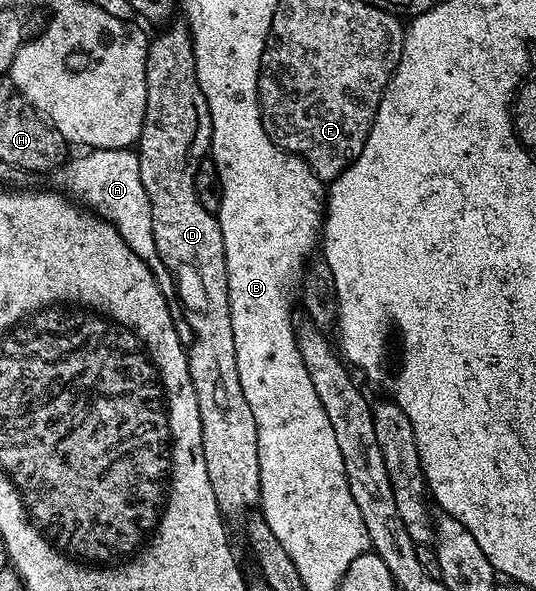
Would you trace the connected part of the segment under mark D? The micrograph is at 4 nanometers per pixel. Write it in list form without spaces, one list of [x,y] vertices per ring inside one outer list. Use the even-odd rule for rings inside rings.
[[[187,28],[172,29],[148,46],[146,63],[146,115],[138,142],[138,156],[142,187],[149,199],[150,224],[153,241],[157,245],[157,255],[166,269],[172,273],[172,281],[180,286],[183,306],[188,318],[183,322],[192,332],[192,346],[187,346],[188,374],[198,399],[198,411],[202,423],[202,447],[208,472],[207,485],[214,487],[214,499],[221,514],[231,519],[235,513],[248,511],[260,499],[260,472],[258,471],[258,431],[254,423],[254,411],[242,395],[242,383],[238,379],[238,363],[234,351],[234,331],[230,323],[228,306],[228,272],[226,271],[226,251],[222,243],[220,222],[213,214],[207,213],[196,198],[194,175],[200,164],[206,160],[212,148],[212,120],[206,99],[198,87],[196,64],[193,61],[192,39]]]

